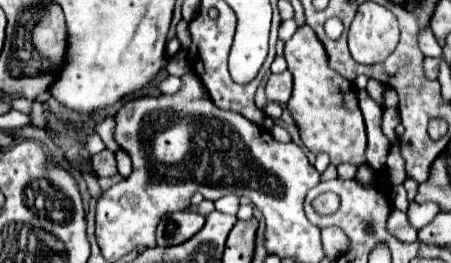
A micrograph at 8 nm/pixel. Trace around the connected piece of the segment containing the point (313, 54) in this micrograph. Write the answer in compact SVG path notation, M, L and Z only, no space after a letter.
M304 24L286 42L284 58L294 76L294 92L288 100L288 110L300 128L304 146L314 154L326 152L334 166L340 162L350 162L354 166L366 164L366 130L356 100L356 88L328 66L324 46L310 26Z

